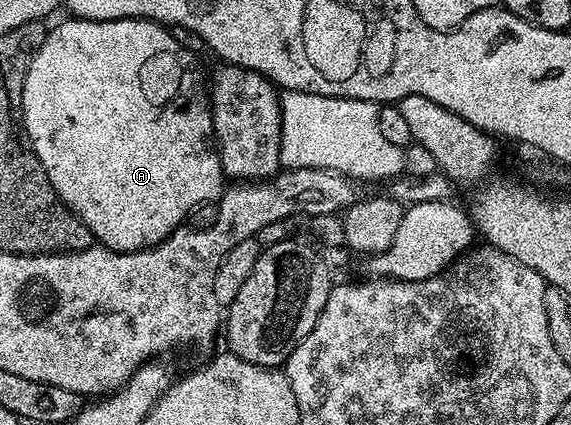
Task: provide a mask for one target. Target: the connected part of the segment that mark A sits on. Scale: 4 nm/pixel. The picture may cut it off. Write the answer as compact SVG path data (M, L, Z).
M122 17L116 21L80 21L78 19L66 19L55 30L47 33L45 43L35 52L35 58L31 60L29 71L25 75L25 83L23 84L23 125L27 129L27 138L31 140L31 146L35 149L37 159L41 159L41 167L45 167L45 175L49 175L49 183L53 183L53 191L57 191L57 195L68 207L74 211L80 219L85 223L85 227L89 227L89 231L94 235L96 242L105 246L106 249L112 249L118 253L132 253L133 251L141 251L153 247L157 243L161 243L175 229L180 228L190 218L193 210L198 205L218 202L223 196L225 188L225 174L223 164L219 158L219 150L215 144L213 136L213 119L211 118L211 98L209 96L209 77L203 74L203 69L199 66L199 61L195 58L195 53L191 49L186 49L177 38L174 37L172 30L166 25L160 25L158 21L144 21L141 17Z

